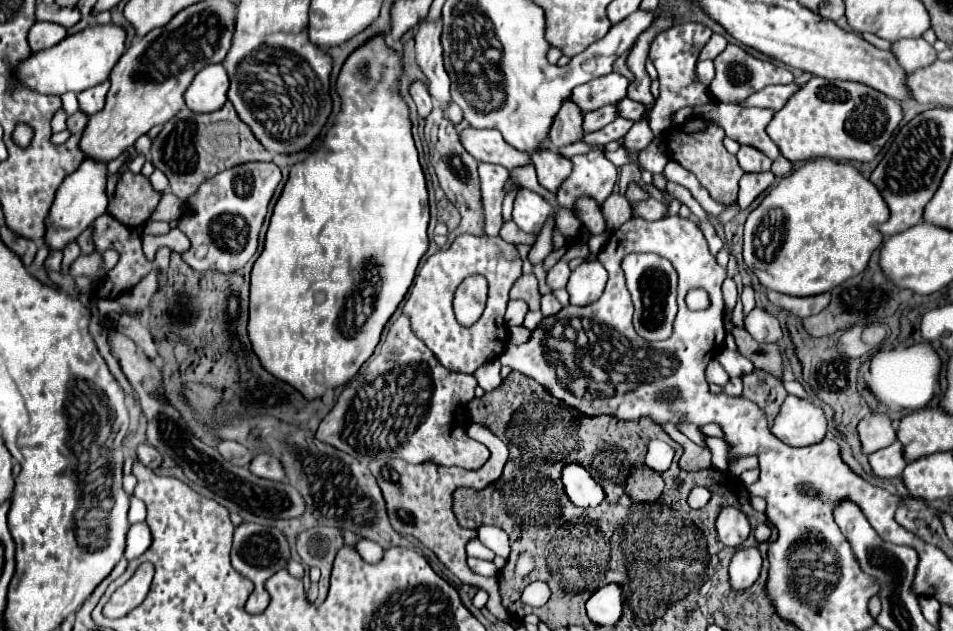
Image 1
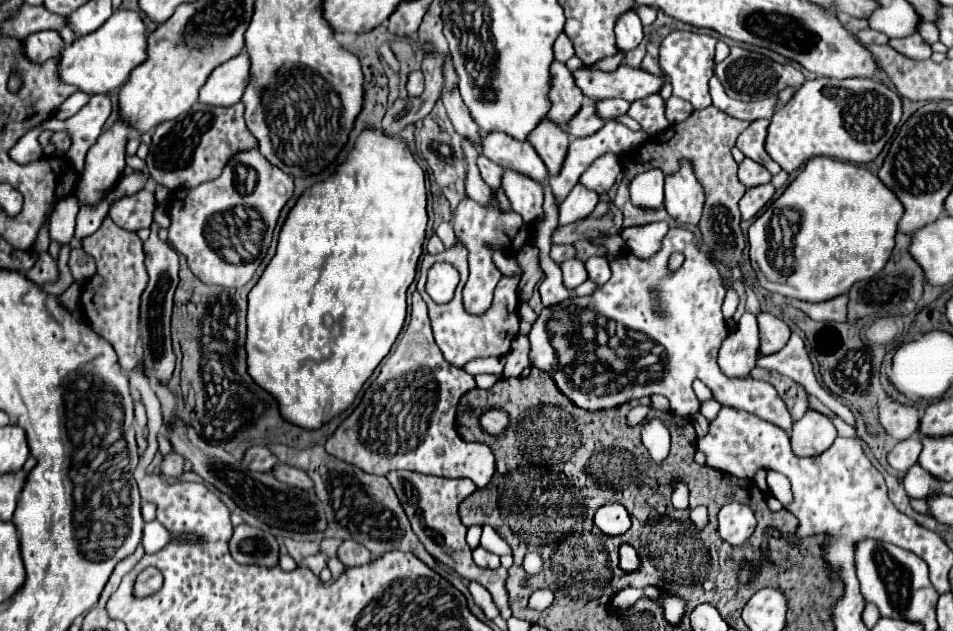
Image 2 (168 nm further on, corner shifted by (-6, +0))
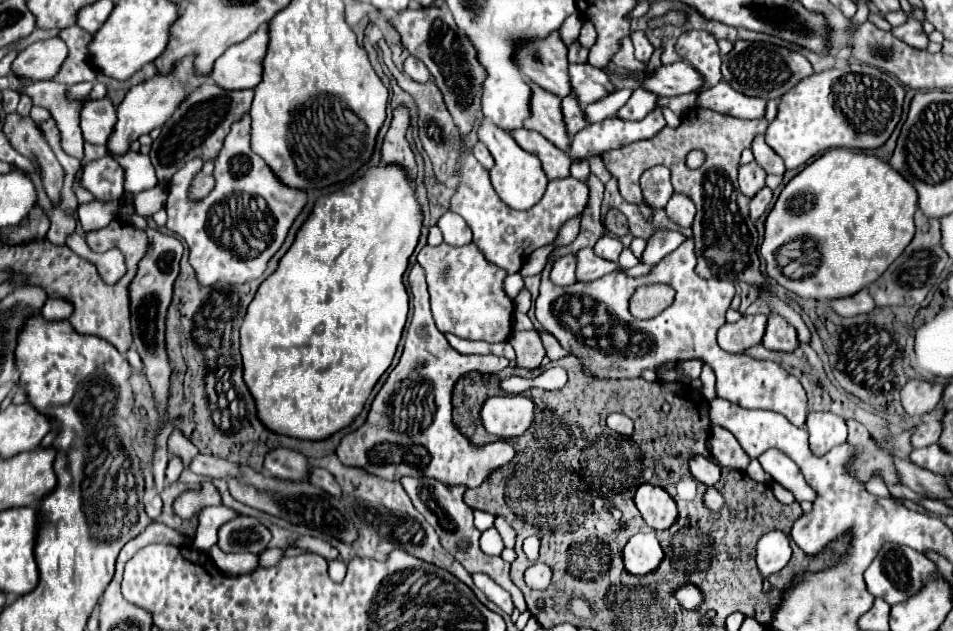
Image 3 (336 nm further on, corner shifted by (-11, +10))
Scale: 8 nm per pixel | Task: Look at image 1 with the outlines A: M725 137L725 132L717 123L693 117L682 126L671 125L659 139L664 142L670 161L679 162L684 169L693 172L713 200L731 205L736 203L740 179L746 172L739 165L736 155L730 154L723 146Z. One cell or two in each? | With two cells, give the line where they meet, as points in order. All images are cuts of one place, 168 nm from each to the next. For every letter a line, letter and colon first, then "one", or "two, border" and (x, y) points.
A: one

